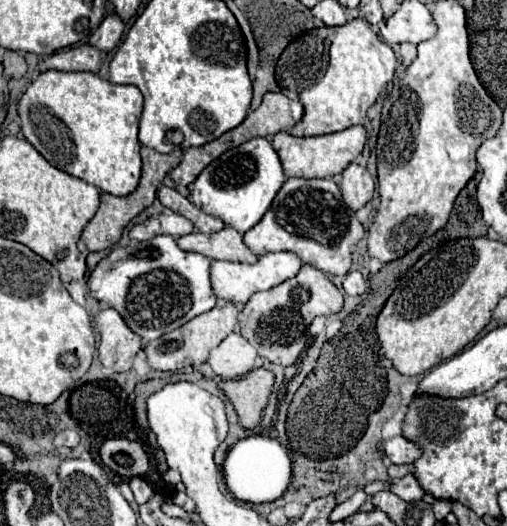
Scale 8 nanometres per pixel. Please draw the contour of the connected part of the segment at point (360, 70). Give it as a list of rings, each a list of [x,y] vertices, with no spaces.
[[[356,17],[350,23],[334,29],[330,45],[330,63],[324,77],[316,85],[296,83],[296,69],[288,69],[288,59],[282,57],[282,61],[278,61],[276,65],[278,87],[282,93],[290,95],[296,91],[300,103],[304,105],[304,117],[290,129],[290,133],[296,137],[326,135],[362,123],[366,119],[368,107],[374,105],[378,95],[386,89],[388,81],[392,81],[396,67],[398,59],[392,47],[380,41],[380,37],[370,29],[370,23],[364,17]]]

